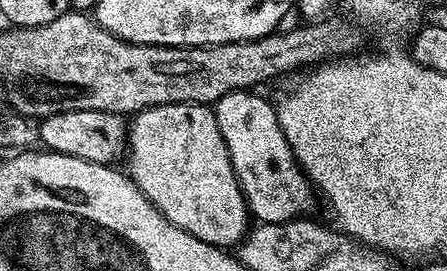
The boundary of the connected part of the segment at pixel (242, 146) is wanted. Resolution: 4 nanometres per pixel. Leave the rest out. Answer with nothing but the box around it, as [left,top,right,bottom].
[213,89,315,223]

